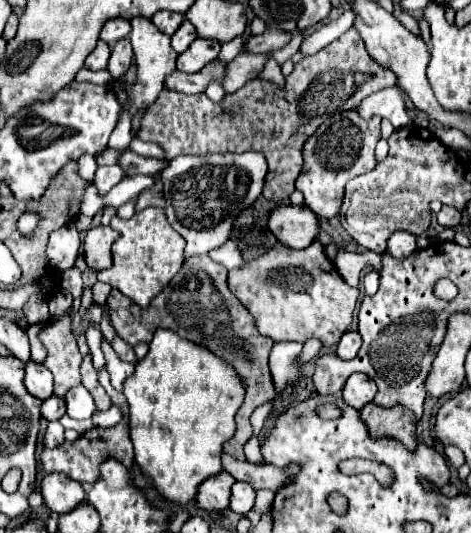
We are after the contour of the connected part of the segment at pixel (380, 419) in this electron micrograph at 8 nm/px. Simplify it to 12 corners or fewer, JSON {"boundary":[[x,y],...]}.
{"boundary":[[405,407],[361,409],[373,437],[395,435],[410,451],[417,421]]}

